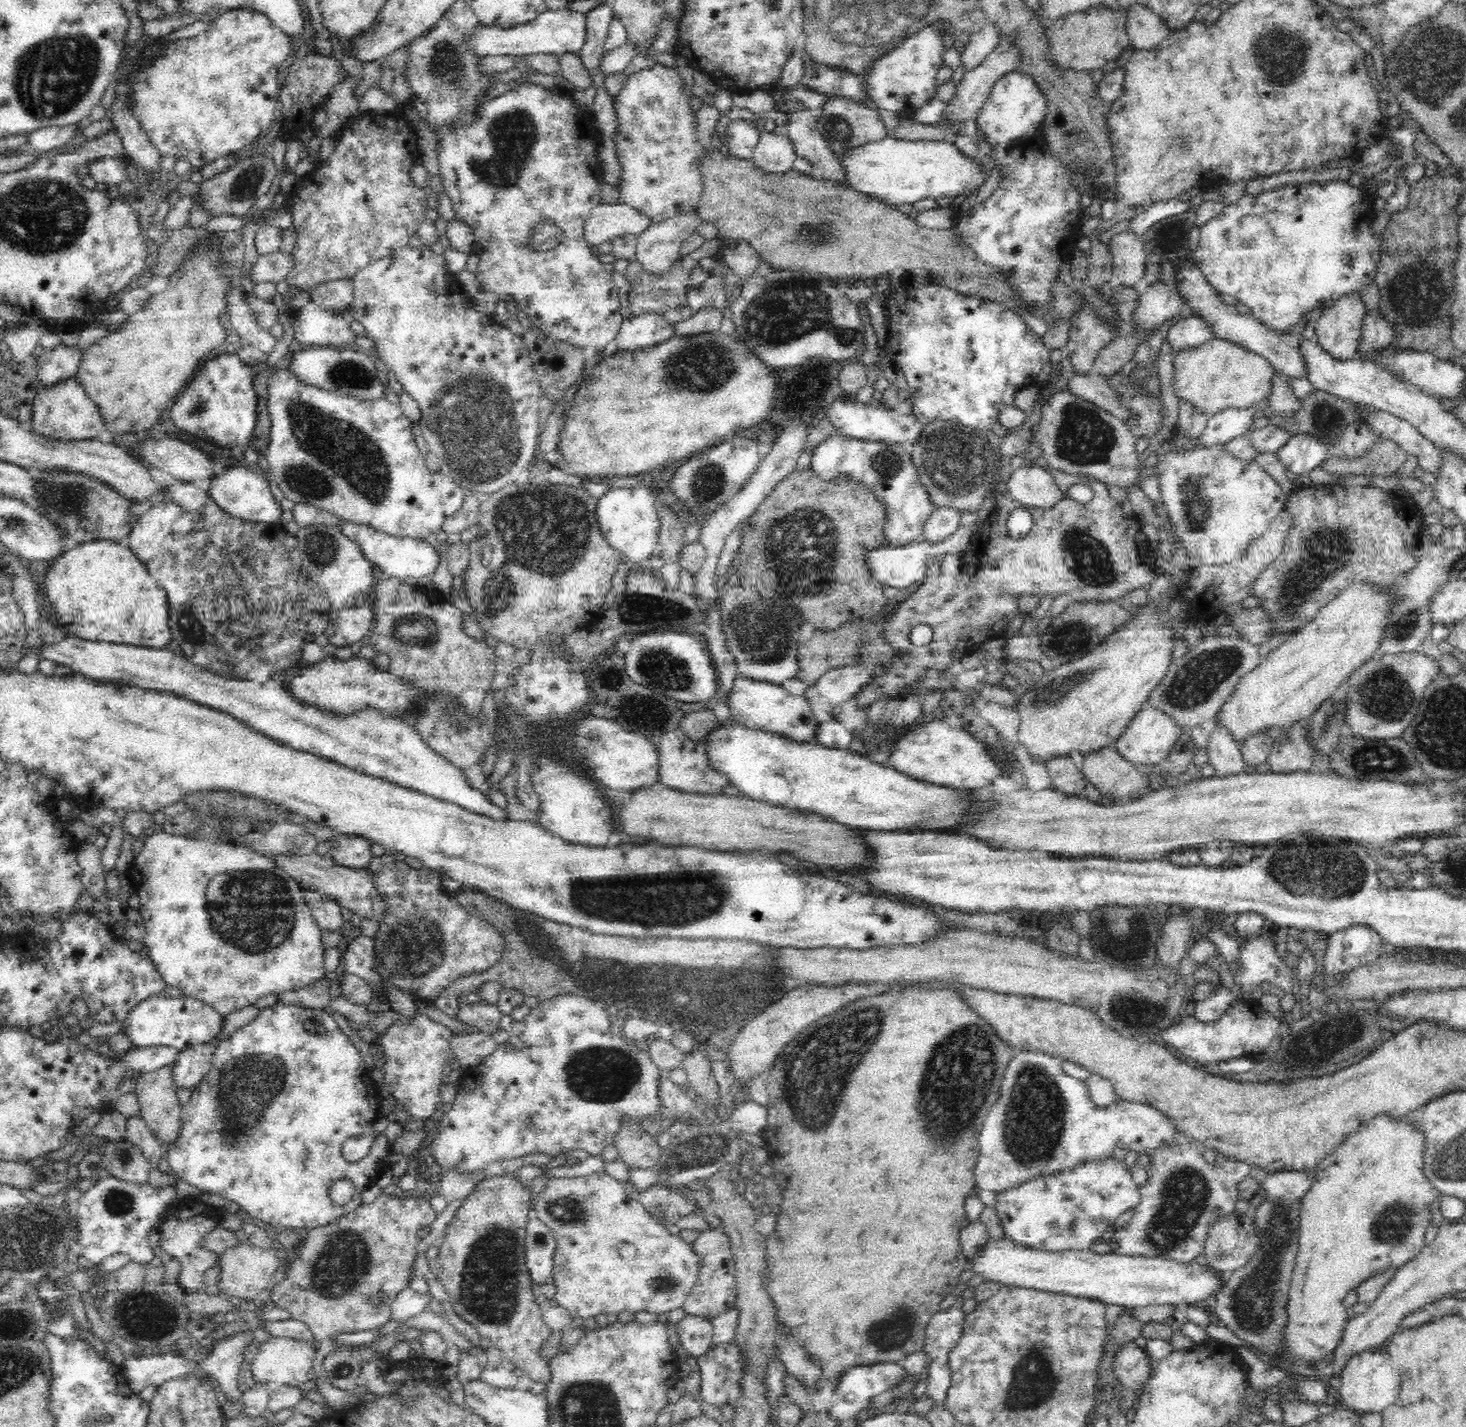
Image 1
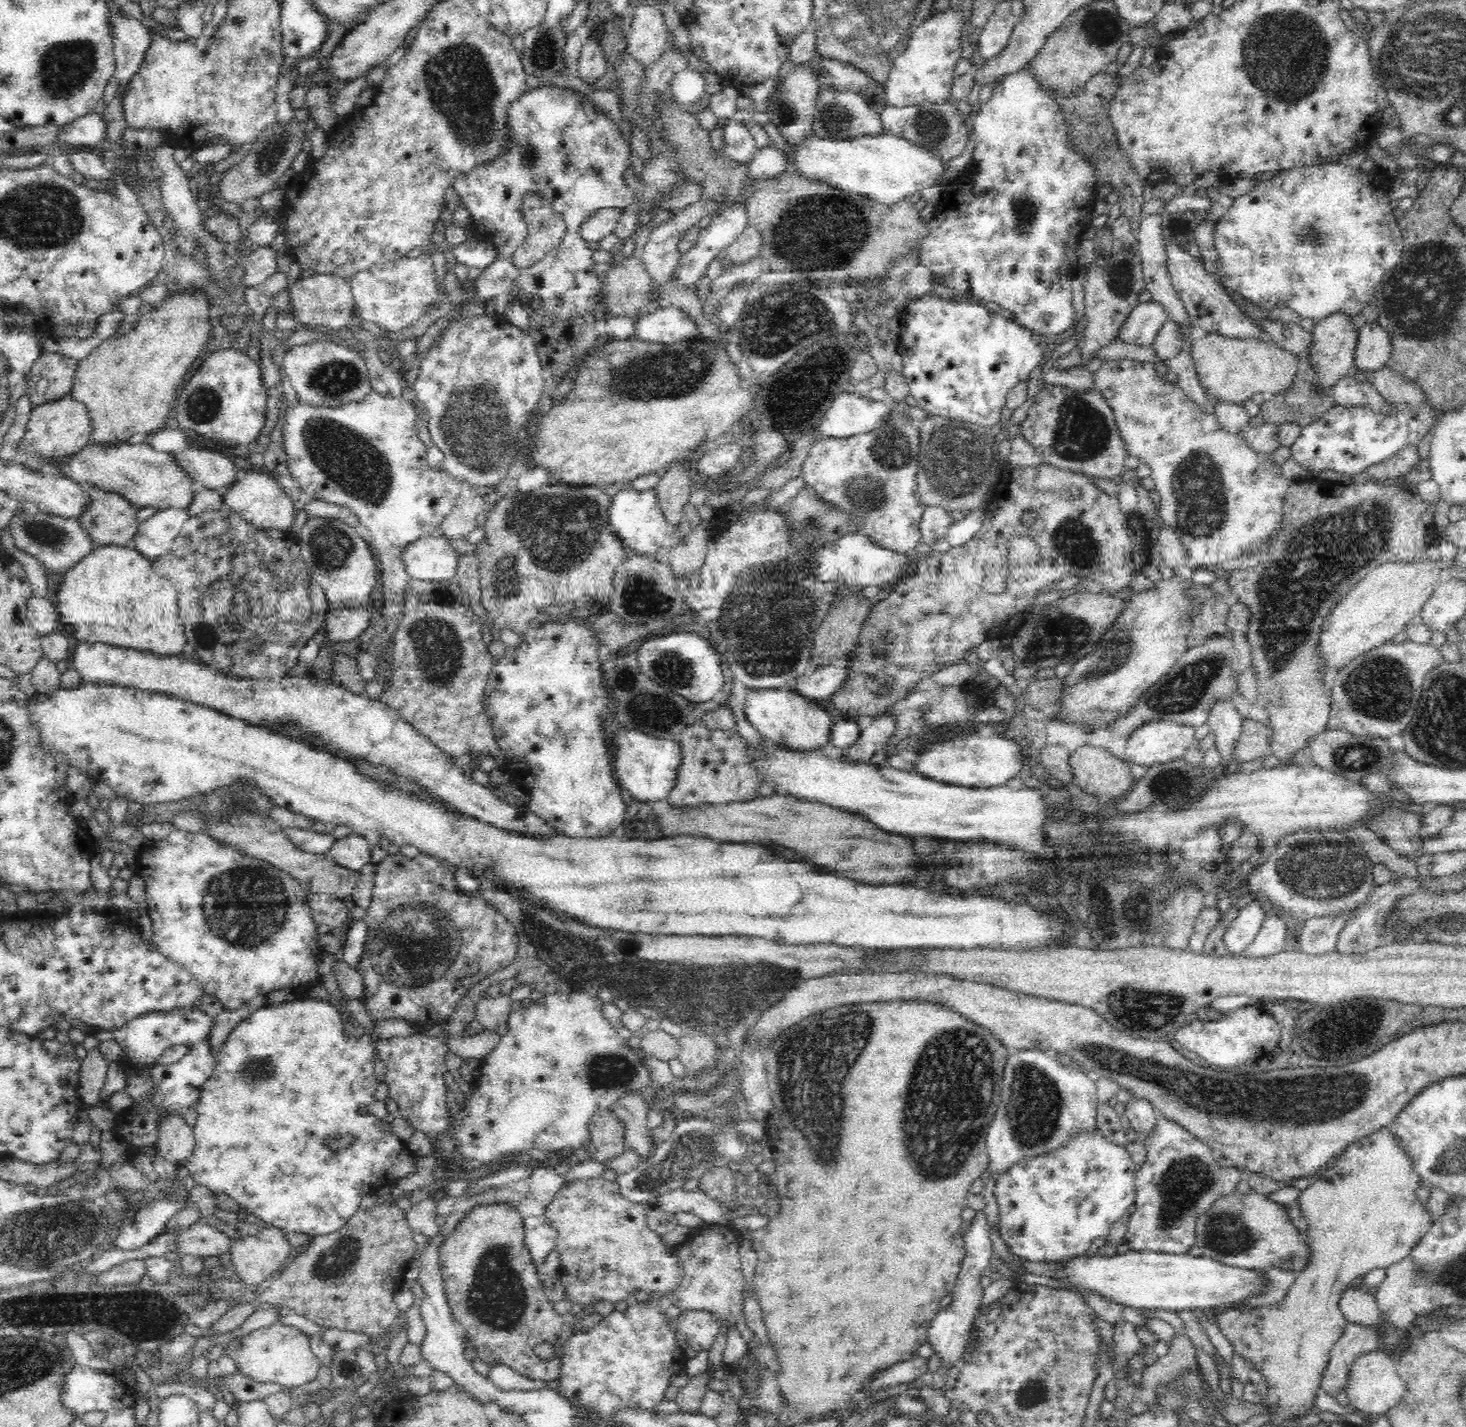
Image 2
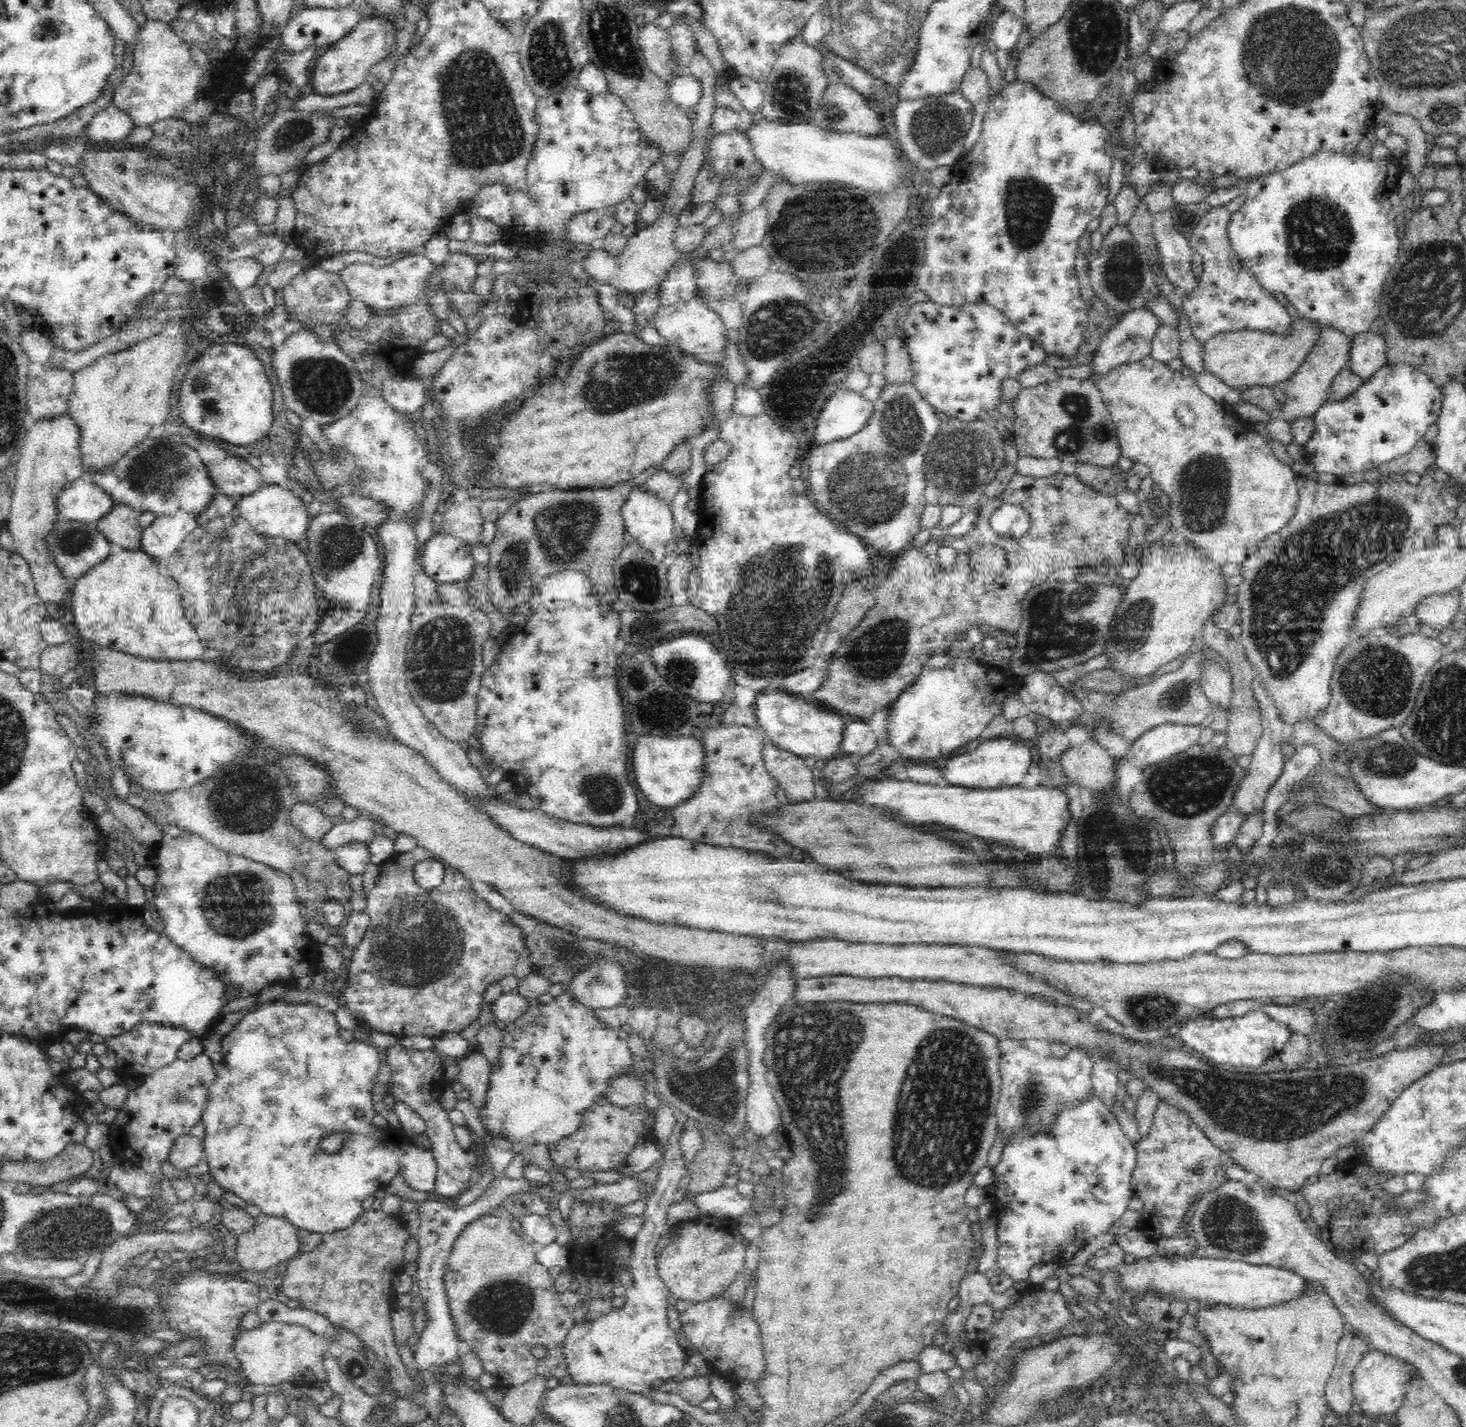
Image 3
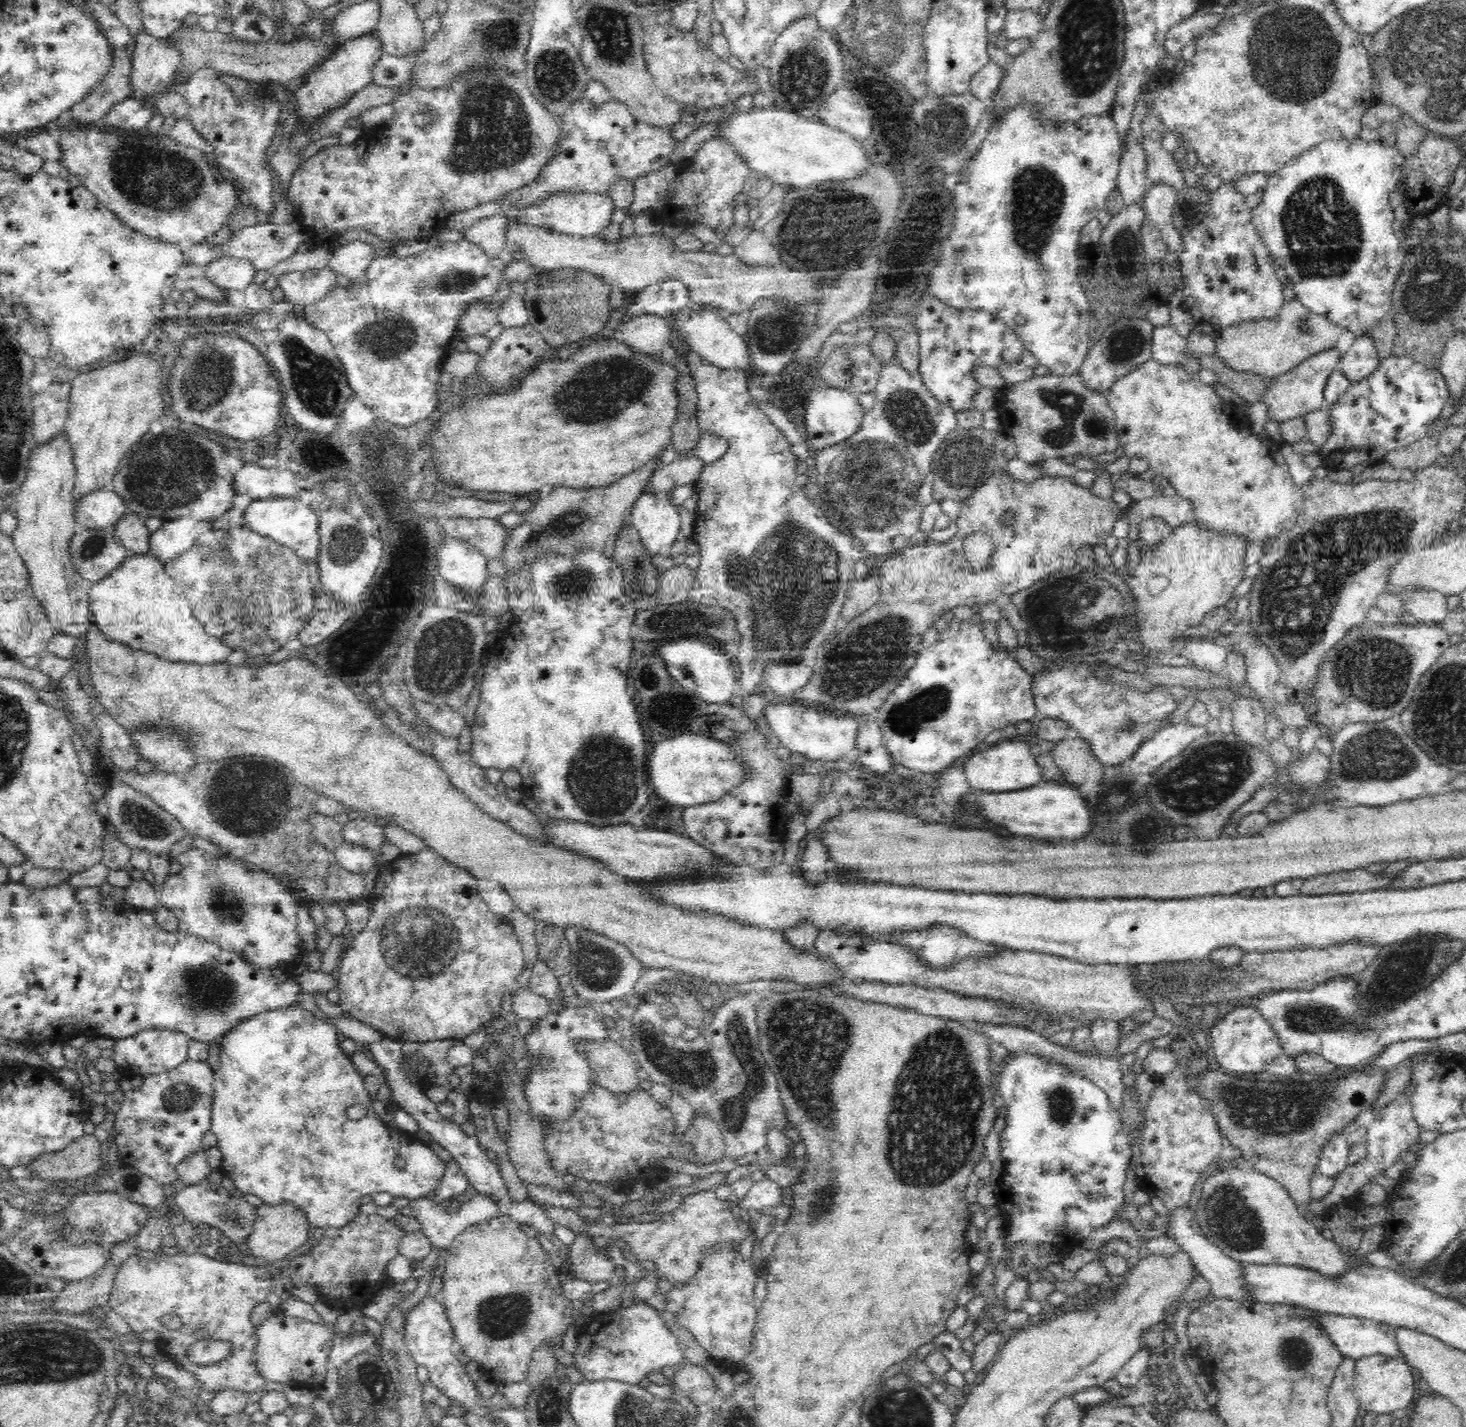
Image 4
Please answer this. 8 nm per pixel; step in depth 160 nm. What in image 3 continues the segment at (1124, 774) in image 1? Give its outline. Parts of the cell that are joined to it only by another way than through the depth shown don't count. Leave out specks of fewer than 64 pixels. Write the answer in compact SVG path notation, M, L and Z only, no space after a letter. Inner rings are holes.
M1095 738L1086 739L1081 745L1069 746L1060 756L1060 765L1066 778L1069 782L1072 782L1084 790L1094 790L1094 792L1100 792L1100 790L1108 790L1108 788L1114 788L1116 784L1116 767L1113 759L1108 755L1107 749Z

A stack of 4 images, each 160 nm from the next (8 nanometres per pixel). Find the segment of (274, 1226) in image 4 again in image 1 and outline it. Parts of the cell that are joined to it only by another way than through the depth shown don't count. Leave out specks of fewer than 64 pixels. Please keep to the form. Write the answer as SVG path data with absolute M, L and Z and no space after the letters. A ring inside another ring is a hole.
M239 1244L233 1248L225 1250L225 1254L220 1256L217 1266L220 1267L220 1281L218 1288L228 1296L238 1297L244 1301L253 1301L259 1298L259 1294L264 1291L268 1284L272 1283L272 1278L280 1266L280 1256L273 1246L262 1248L250 1244Z

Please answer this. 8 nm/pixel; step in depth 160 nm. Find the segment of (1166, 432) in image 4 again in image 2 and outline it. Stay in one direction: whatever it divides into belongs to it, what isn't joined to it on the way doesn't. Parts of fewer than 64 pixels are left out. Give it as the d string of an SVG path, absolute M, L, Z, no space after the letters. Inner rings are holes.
M1110 360L1103 361L1100 369L1093 374L1093 389L1101 392L1110 408L1113 410L1113 415L1116 418L1116 425L1118 426L1120 437L1124 441L1124 448L1127 456L1134 456L1138 458L1139 462L1143 462L1146 466L1151 468L1151 478L1154 481L1155 489L1160 495L1159 513L1164 522L1174 530L1178 538L1184 544L1188 556L1192 562L1198 564L1217 564L1220 566L1228 560L1237 560L1244 557L1250 552L1255 551L1258 546L1269 538L1271 534L1278 529L1284 518L1284 506L1286 504L1287 492L1294 480L1286 478L1282 474L1282 467L1276 463L1272 453L1265 453L1256 451L1251 448L1251 444L1245 440L1243 433L1231 432L1223 426L1222 422L1216 417L1216 413L1206 411L1202 405L1196 403L1195 400L1188 399L1188 395L1178 383L1168 382L1164 375L1158 374L1154 362L1140 362L1140 360Z

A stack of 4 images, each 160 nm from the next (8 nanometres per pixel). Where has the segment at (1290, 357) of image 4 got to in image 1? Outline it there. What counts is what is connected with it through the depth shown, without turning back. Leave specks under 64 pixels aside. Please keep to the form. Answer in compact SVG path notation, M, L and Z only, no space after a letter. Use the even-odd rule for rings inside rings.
M1212 337L1200 346L1180 352L1173 362L1175 395L1194 403L1208 413L1229 408L1245 409L1256 405L1272 392L1277 369L1259 353L1236 343Z

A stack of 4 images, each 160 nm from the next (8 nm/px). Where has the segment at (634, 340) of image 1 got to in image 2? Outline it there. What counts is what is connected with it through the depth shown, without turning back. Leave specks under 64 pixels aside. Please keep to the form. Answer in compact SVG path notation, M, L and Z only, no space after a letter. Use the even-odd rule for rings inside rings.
M658 305L648 314L638 317L634 337L652 342L672 344L682 340L696 339L698 326L691 314L672 305Z

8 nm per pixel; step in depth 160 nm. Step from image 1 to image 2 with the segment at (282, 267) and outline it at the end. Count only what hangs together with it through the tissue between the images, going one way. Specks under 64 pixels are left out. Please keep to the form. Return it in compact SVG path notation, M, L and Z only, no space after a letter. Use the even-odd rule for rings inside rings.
M269 246L247 252L240 260L244 269L244 287L258 287L266 282L277 271L276 257L275 250Z

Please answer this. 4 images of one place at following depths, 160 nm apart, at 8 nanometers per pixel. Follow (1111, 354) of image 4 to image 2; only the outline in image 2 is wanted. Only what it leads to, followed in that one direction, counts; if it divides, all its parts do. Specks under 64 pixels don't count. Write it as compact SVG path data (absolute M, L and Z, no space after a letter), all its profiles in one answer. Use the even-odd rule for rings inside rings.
M1152 300L1142 302L1133 307L1117 338L1136 347L1150 346L1167 321L1168 315L1160 304Z

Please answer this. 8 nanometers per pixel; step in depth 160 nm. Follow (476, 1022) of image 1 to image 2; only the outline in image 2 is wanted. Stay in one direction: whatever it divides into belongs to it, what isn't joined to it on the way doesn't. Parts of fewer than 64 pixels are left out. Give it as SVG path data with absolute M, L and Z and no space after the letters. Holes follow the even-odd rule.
M500 994L498 997L483 997L476 1006L476 1019L487 1029L496 1030L500 1024L509 1019L516 1004L510 995Z

